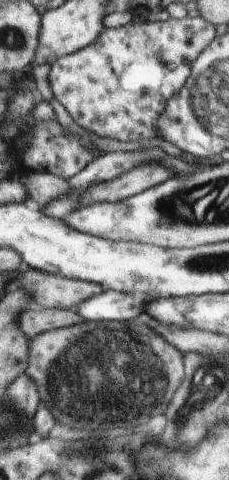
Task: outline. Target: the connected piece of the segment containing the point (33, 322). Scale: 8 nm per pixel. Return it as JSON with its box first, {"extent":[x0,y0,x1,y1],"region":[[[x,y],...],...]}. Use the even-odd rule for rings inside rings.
{"extent":[18,307,84,339],"region":[[[43,307],[42,310],[32,310],[32,308],[24,310],[18,317],[18,322],[24,333],[30,339],[35,339],[39,334],[62,327],[71,327],[84,320],[76,309]]]}

